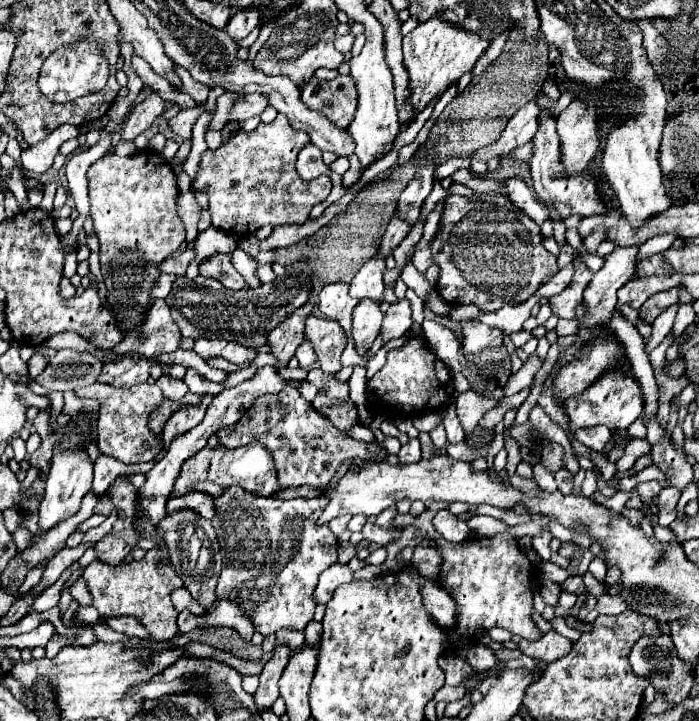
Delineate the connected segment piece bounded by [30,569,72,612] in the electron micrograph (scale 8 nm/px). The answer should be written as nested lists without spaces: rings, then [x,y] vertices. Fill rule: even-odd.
[[[66,569],[54,584],[38,594],[34,599],[30,612],[43,612],[57,606],[61,596],[62,586],[70,578],[71,574],[72,572]]]

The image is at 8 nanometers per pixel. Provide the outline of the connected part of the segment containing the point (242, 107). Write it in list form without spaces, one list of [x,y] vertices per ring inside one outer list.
[[[239,95],[229,111],[229,121],[241,123],[253,115],[259,115],[267,105],[267,99],[263,99],[261,95]]]

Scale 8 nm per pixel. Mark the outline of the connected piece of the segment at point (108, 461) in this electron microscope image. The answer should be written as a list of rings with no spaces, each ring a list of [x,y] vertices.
[[[101,455],[95,463],[95,479],[93,479],[93,493],[97,497],[103,497],[109,485],[119,477],[119,475],[131,475],[136,473],[145,474],[155,465],[154,461],[141,464],[125,464],[113,457]]]

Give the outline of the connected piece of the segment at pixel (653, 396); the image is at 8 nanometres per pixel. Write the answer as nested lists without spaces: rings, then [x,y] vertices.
[[[619,311],[613,313],[613,319],[609,323],[609,329],[623,343],[625,353],[627,353],[627,359],[631,363],[631,371],[637,377],[637,381],[641,383],[641,389],[643,390],[643,397],[646,403],[643,417],[645,424],[657,413],[659,407],[659,389],[657,389],[657,382],[655,375],[653,375],[653,369],[651,369],[651,363],[649,363],[649,357],[645,353],[645,341],[641,337],[641,333],[637,331],[637,327],[633,323],[629,323]]]

